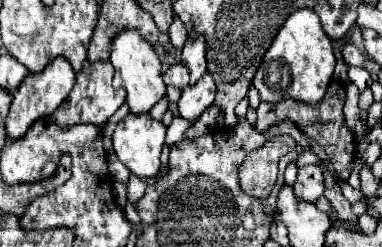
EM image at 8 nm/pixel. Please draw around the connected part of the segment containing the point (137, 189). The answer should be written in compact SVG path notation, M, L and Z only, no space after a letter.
M131 173L129 177L128 202L133 204L138 201L144 195L146 187L147 184L144 182L143 179Z

